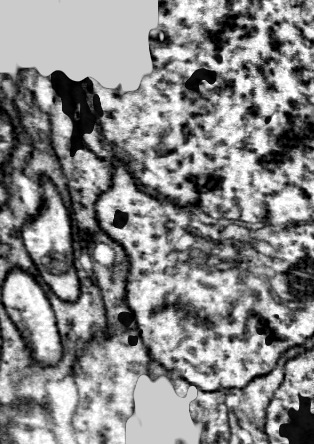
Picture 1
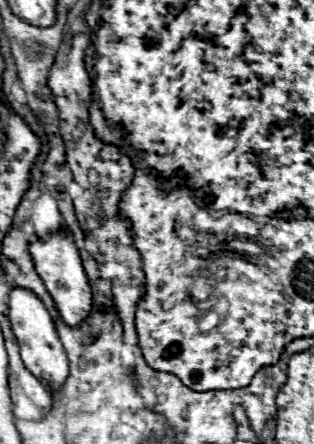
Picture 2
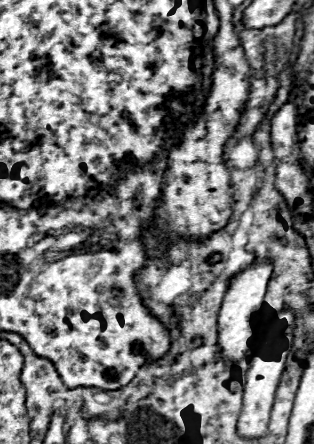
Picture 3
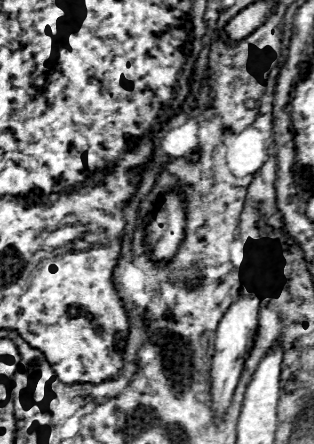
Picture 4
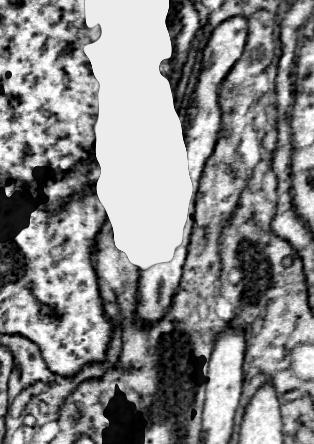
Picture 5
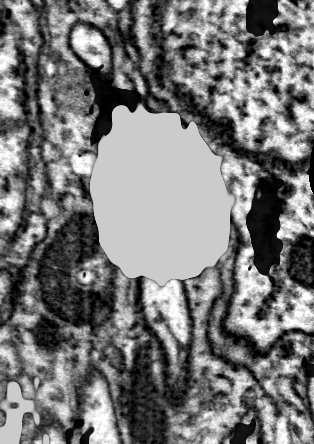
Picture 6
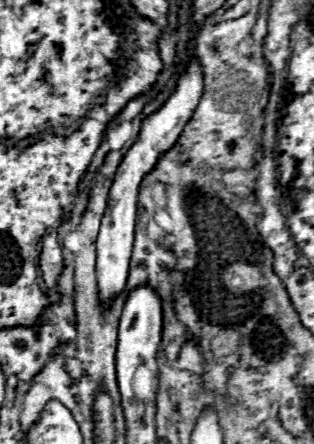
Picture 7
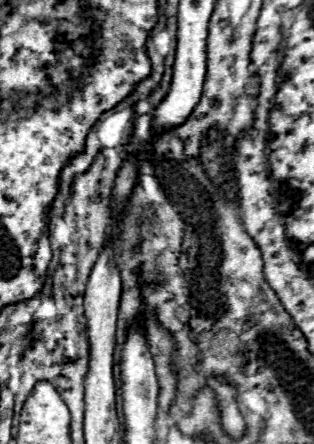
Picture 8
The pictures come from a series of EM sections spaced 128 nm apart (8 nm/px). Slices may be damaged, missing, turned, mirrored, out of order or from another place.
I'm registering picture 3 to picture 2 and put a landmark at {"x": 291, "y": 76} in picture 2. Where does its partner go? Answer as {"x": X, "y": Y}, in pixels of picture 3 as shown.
{"x": 22, "y": 76}

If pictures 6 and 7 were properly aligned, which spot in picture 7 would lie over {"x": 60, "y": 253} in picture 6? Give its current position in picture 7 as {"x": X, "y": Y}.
{"x": 253, "y": 253}

